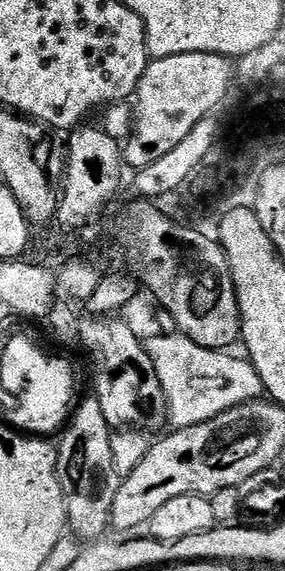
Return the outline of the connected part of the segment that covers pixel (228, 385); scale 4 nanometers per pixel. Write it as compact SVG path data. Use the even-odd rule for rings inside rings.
M163 333L160 336L156 336L153 339L147 340L146 346L148 348L148 356L150 361L154 361L154 369L158 373L158 381L162 381L162 389L164 390L164 396L168 399L168 419L173 428L179 429L181 427L189 427L190 425L198 425L202 421L210 421L218 417L224 411L234 409L238 405L248 403L252 399L259 399L265 394L264 383L260 379L260 374L256 371L256 368L252 366L251 362L247 358L232 355L236 353L229 353L227 350L212 351L209 347L203 347L198 345L193 339L187 339L186 336L179 333Z

